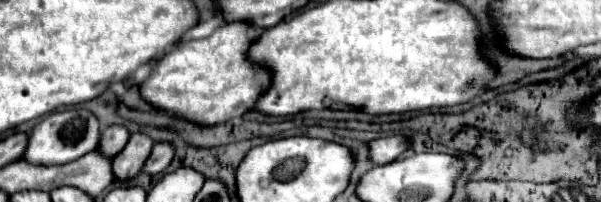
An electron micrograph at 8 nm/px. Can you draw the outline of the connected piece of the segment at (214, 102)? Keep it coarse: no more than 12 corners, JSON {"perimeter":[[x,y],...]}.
{"perimeter":[[246,23],[176,45],[140,97],[200,127],[248,113],[268,71]]}

